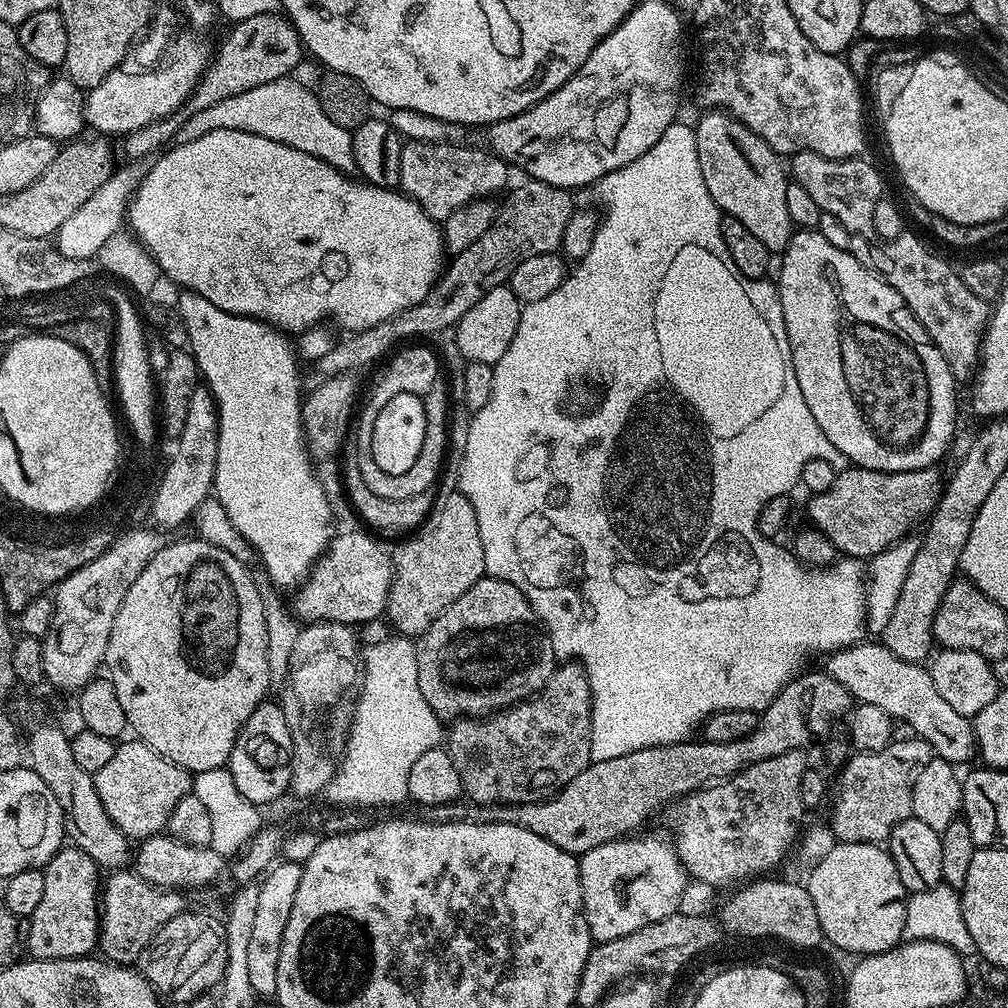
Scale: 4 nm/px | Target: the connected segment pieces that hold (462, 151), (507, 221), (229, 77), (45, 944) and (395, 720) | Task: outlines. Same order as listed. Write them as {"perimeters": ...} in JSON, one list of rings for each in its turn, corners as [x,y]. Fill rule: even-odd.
{"perimeters":[[[[408,140],[404,144],[399,191],[420,204],[431,220],[443,222],[472,200],[495,197],[495,192],[503,193],[509,187],[510,166],[504,159],[483,147],[464,147],[463,143],[431,144],[425,140]]],[[[528,178],[523,182],[525,184],[518,185],[516,189],[513,187],[503,197],[504,205],[499,205],[490,230],[486,230],[482,238],[474,242],[474,246],[466,246],[466,250],[451,257],[427,300],[386,318],[386,322],[378,322],[378,326],[345,335],[345,340],[337,339],[330,354],[322,354],[322,358],[314,362],[317,377],[359,373],[359,368],[374,363],[379,356],[387,357],[401,342],[424,338],[420,336],[432,336],[435,332],[446,331],[447,328],[448,331],[455,329],[462,314],[466,314],[466,310],[470,310],[470,306],[474,306],[474,302],[478,302],[482,294],[490,294],[494,286],[509,283],[512,271],[525,258],[534,258],[534,254],[556,252],[566,234],[566,222],[570,222],[574,211],[573,193],[567,188],[550,186],[541,180]]],[[[267,12],[254,14],[254,18],[235,21],[229,28],[232,29],[229,30],[228,37],[221,42],[217,52],[215,49],[214,59],[209,63],[208,69],[200,75],[200,82],[189,94],[184,107],[177,112],[171,112],[163,120],[156,120],[150,126],[142,126],[123,137],[124,152],[128,155],[125,157],[129,161],[140,162],[145,159],[143,156],[150,156],[156,151],[159,153],[175,139],[176,131],[187,122],[188,118],[200,110],[296,72],[294,70],[300,64],[302,45],[291,20],[275,12]]],[[[64,846],[42,871],[46,890],[28,921],[27,955],[34,960],[73,960],[95,953],[100,938],[101,869],[81,848]]],[[[411,639],[380,640],[363,649],[362,679],[358,685],[358,695],[354,700],[352,727],[348,729],[348,744],[344,748],[344,759],[337,768],[334,778],[328,783],[326,797],[332,806],[347,806],[352,810],[360,808],[380,808],[383,804],[400,804],[409,799],[408,779],[410,766],[418,762],[418,757],[426,750],[437,747],[442,740],[442,721],[430,710],[430,702],[422,698],[418,686],[418,662],[416,646]]]]}

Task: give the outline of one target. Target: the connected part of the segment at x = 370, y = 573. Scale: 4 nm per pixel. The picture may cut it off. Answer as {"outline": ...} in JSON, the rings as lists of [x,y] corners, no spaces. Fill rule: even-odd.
{"outline":[[[337,531],[333,535],[307,580],[295,589],[290,612],[297,621],[332,620],[336,624],[357,626],[385,615],[392,585],[392,558],[387,551],[384,553],[375,535],[364,532]]]}

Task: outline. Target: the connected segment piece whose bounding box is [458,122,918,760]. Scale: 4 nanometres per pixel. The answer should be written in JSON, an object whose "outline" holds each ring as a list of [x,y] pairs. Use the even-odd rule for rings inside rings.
{"outline":[[[691,123],[671,124],[666,134],[662,134],[646,154],[597,180],[594,191],[598,199],[608,203],[604,216],[602,212],[594,242],[583,260],[573,267],[576,269],[565,275],[562,286],[558,286],[554,294],[546,294],[542,302],[521,307],[514,342],[506,346],[506,354],[502,354],[494,366],[494,390],[490,390],[490,402],[486,402],[486,406],[482,406],[482,410],[474,413],[468,421],[466,454],[458,491],[470,498],[474,518],[478,518],[485,573],[502,582],[511,582],[522,590],[534,614],[548,629],[557,657],[575,658],[587,676],[592,691],[590,754],[593,760],[605,760],[622,758],[622,754],[646,750],[650,746],[683,744],[697,735],[698,726],[703,725],[709,716],[722,710],[759,713],[761,709],[752,702],[750,690],[756,662],[766,652],[798,645],[799,648],[817,648],[821,654],[831,654],[861,643],[866,636],[864,623],[867,620],[870,631],[883,633],[886,622],[890,622],[890,614],[894,614],[894,602],[898,602],[902,582],[906,582],[906,572],[914,562],[918,544],[912,538],[905,538],[871,557],[868,588],[864,585],[864,568],[860,565],[863,563],[856,558],[840,558],[827,567],[798,567],[796,597],[792,600],[796,607],[794,639],[788,629],[792,616],[787,612],[787,599],[770,598],[768,586],[756,586],[748,580],[742,580],[736,586],[724,586],[724,548],[716,548],[716,524],[748,524],[748,530],[760,532],[756,519],[764,503],[777,494],[791,493],[791,488],[800,484],[802,466],[806,466],[808,457],[825,456],[828,452],[822,426],[814,422],[814,414],[810,414],[810,406],[806,406],[806,398],[802,398],[802,390],[794,374],[780,293],[773,281],[771,284],[771,279],[746,278],[732,263],[722,258],[722,213],[714,198],[710,198],[706,182],[702,182],[696,130]]]}

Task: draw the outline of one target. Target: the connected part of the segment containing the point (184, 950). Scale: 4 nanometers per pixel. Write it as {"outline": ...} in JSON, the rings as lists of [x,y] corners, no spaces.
{"outline":[[[185,910],[170,918],[170,922],[166,922],[166,926],[154,934],[148,948],[140,955],[138,970],[165,1001],[173,1000],[180,1006],[187,1006],[191,1000],[211,993],[223,980],[226,970],[226,934],[223,923],[204,912],[192,910]]]}

